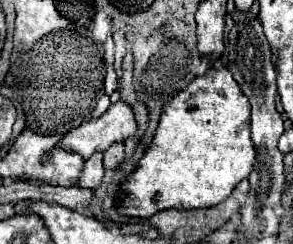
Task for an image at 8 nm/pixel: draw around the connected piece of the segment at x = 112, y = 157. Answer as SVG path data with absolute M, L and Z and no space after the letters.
M119 142L119 144L113 144L105 154L103 154L103 164L105 168L117 168L125 158L125 146Z

